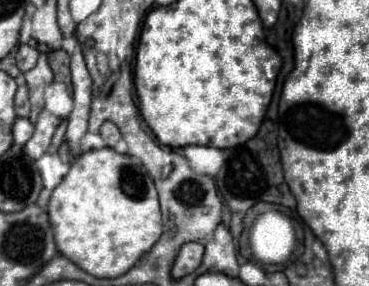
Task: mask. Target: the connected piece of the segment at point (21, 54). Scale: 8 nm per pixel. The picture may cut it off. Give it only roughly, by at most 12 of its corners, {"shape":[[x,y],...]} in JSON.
{"shape":[[19,45],[17,67],[25,73],[35,67],[39,51],[31,45]]}

